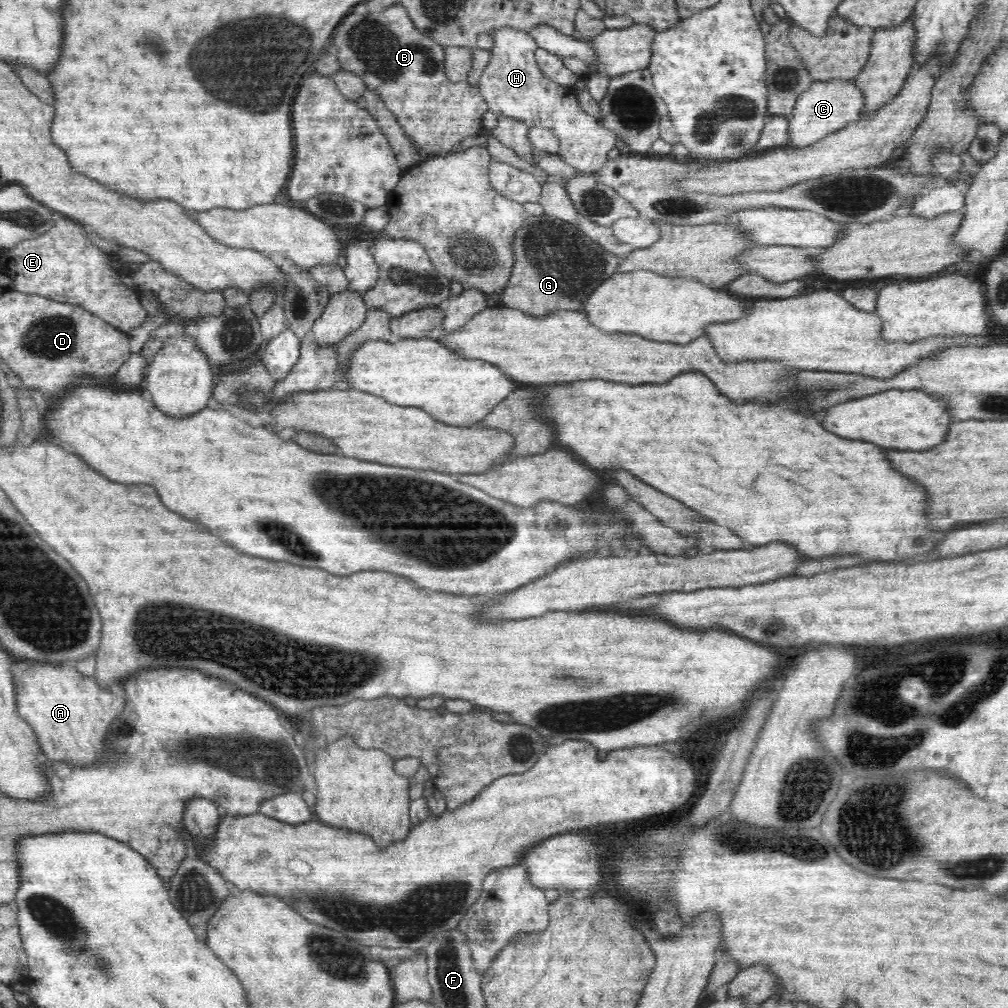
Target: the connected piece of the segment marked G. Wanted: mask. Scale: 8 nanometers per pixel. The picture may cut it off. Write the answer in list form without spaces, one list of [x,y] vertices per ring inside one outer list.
[[[546,213],[528,215],[515,234],[516,264],[503,288],[503,303],[506,308],[532,317],[543,317],[555,310],[584,310],[591,298],[588,294],[594,294],[608,274],[613,275],[615,270],[608,272],[608,266],[620,266],[622,260],[602,250],[598,242],[585,236],[576,225]]]

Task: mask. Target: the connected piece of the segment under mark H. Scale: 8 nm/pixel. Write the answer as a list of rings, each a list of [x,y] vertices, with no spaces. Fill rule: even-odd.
[[[496,28],[490,32],[493,40],[492,56],[477,85],[490,112],[498,117],[520,119],[530,127],[549,128],[559,140],[558,156],[579,172],[600,171],[606,164],[608,151],[615,148],[616,133],[599,119],[584,112],[573,86],[560,86],[548,80],[538,68],[536,39],[514,28]]]

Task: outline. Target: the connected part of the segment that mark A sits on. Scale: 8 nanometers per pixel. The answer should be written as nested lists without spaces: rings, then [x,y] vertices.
[[[15,660],[11,672],[16,684],[16,708],[22,720],[32,728],[39,738],[40,748],[50,761],[70,764],[71,766],[92,766],[108,756],[106,751],[106,734],[110,732],[112,722],[122,715],[126,701],[113,695],[110,690],[100,690],[92,677],[82,676],[76,668],[36,664],[26,660]]]

